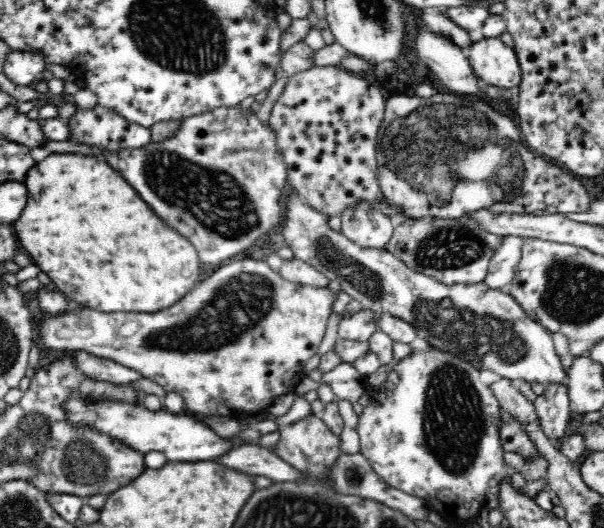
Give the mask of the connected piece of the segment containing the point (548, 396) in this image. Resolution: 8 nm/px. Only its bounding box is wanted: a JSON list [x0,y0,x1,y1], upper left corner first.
[535,383,570,440]

